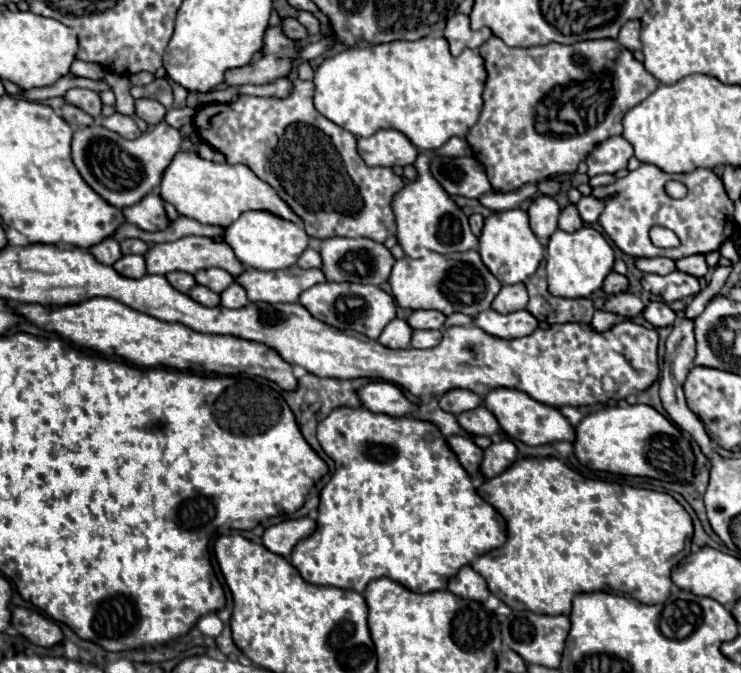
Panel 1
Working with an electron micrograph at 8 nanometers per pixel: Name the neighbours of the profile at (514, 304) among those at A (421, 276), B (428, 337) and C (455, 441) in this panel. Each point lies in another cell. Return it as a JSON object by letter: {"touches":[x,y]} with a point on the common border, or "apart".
{"A":{"touches":[495,296]},"B":"apart","C":"apart"}

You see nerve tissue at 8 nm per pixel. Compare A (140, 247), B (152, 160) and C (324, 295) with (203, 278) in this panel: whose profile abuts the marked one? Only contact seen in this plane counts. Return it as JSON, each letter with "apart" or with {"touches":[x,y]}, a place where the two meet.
{"A":"apart","B":"apart","C":"apart"}

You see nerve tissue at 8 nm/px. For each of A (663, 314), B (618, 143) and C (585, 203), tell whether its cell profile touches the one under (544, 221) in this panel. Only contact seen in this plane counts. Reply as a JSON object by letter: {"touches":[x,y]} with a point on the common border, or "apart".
{"A":"apart","B":"apart","C":"apart"}

